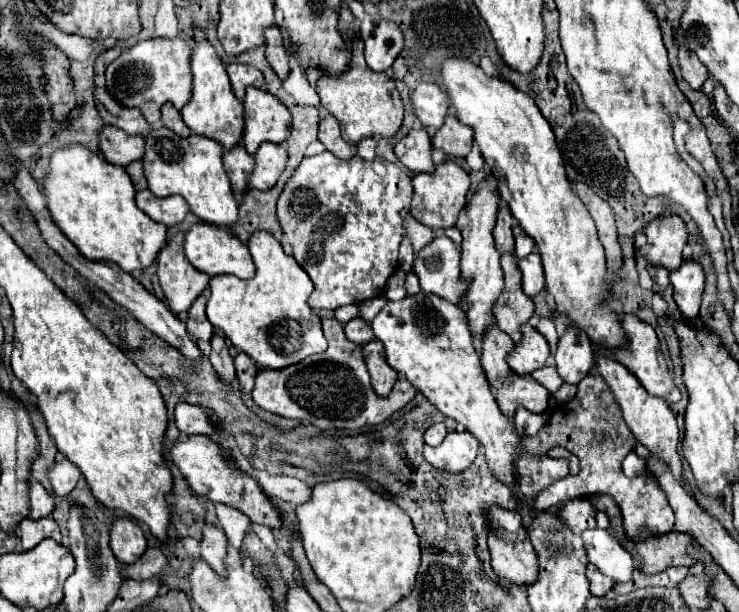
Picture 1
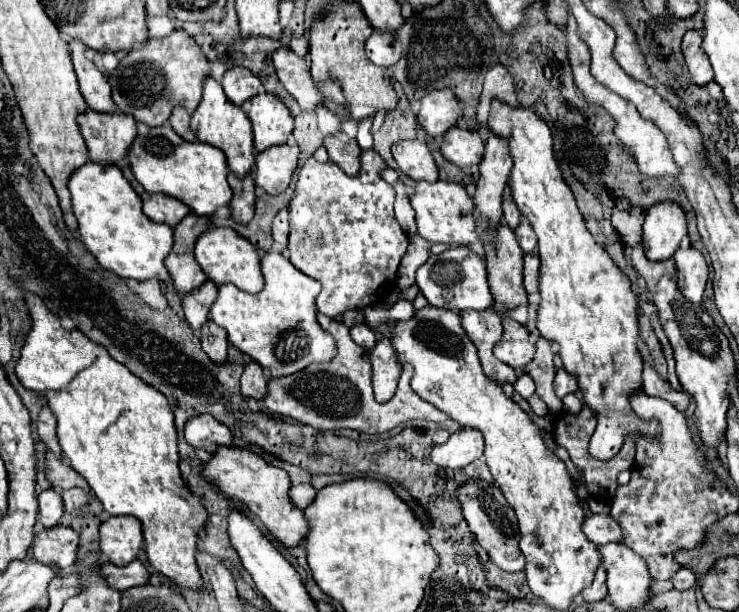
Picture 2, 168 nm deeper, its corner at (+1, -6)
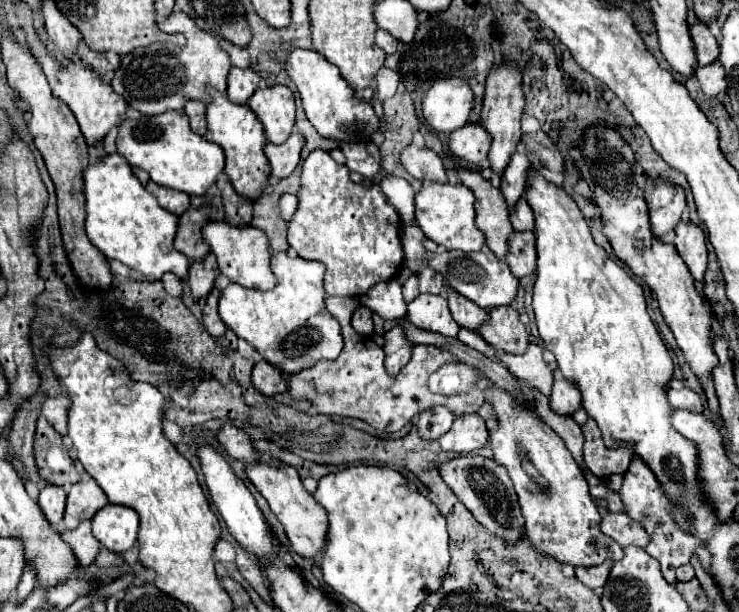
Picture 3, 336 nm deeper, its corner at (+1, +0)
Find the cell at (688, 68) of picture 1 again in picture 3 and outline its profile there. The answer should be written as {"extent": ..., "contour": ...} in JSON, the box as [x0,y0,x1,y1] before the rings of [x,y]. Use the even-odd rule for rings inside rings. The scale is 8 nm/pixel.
{"extent":[689,9,719,65],"contour":[[[689,9],[689,31],[695,43],[699,65],[707,65],[719,57],[719,45],[717,39],[711,35],[709,27],[697,19],[697,15]]]}

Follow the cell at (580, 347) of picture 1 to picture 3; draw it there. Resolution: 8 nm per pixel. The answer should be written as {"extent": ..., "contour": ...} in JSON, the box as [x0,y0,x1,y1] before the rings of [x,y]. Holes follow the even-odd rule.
{"extent":[549,379,581,417],"contour":[[[559,379],[553,385],[553,393],[549,397],[549,407],[557,415],[571,417],[577,409],[581,409],[581,393],[567,379]]]}

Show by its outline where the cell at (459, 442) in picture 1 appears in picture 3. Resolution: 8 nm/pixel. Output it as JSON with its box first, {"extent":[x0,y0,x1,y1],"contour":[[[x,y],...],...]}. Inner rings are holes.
{"extent":[439,413,489,453],"contour":[[[465,413],[455,417],[453,427],[439,439],[443,451],[455,451],[455,453],[471,453],[475,449],[481,449],[487,445],[489,431],[485,427],[485,421],[477,413]]]}

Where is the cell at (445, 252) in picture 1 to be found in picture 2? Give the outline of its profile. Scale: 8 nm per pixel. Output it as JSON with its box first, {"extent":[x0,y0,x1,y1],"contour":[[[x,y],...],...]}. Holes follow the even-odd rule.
{"extent":[417,247,491,311],"contour":[[[457,247],[443,251],[439,255],[429,255],[427,263],[417,269],[417,285],[429,305],[443,307],[451,311],[483,311],[491,307],[491,293],[487,285],[487,269],[485,259],[479,257],[469,247]]]}

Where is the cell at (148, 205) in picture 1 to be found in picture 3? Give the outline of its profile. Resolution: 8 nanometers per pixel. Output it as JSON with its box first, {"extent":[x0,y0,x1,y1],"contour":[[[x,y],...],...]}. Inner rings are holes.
{"extent":[147,181,189,215],"contour":[[[153,181],[147,183],[147,191],[151,195],[155,195],[155,199],[159,201],[159,205],[175,215],[181,215],[183,211],[189,209],[189,195],[183,193],[183,191],[175,191],[175,189],[169,189],[169,187],[161,187]]]}

